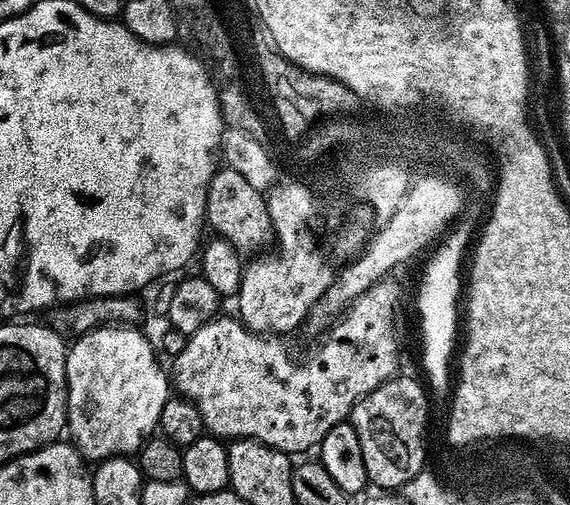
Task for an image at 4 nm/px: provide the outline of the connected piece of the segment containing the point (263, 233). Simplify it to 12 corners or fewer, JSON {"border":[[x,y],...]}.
{"border":[[217,167],[206,224],[241,254],[273,235],[265,193]]}

